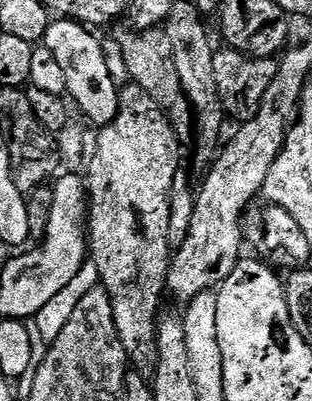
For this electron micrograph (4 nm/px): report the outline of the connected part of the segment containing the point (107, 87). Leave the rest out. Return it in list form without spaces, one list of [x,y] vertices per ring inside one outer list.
[[[59,17],[51,21],[47,28],[44,44],[64,72],[64,84],[69,101],[94,125],[101,128],[110,123],[118,111],[119,83],[114,83],[114,74],[110,71],[110,62],[106,59],[106,50],[91,27],[75,22],[72,18]]]

